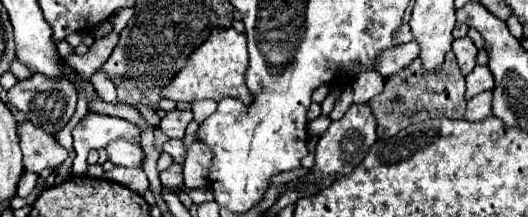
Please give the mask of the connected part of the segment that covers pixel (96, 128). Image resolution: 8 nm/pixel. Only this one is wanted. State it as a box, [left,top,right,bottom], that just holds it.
[74,113,142,175]

